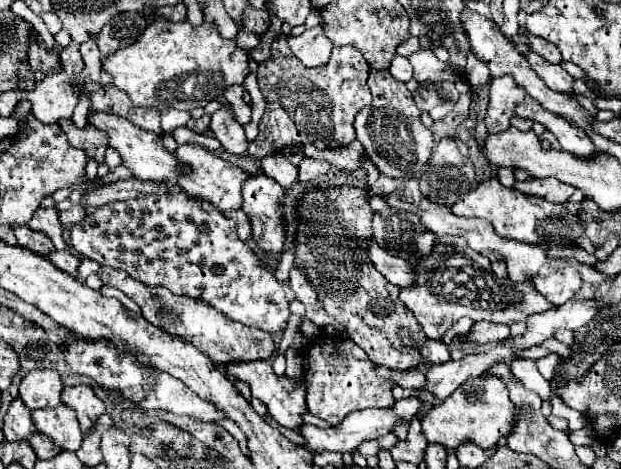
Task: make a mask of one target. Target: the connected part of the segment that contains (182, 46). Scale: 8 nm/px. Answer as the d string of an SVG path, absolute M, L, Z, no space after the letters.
M157 20L147 26L147 30L139 36L135 44L123 50L117 50L109 58L105 58L101 70L113 76L111 86L123 90L131 98L133 106L157 108L159 112L167 108L193 110L211 102L217 90L223 90L225 86L231 86L231 84L243 84L247 76L247 60L249 60L249 54L245 50L239 50L235 40L223 40L219 32L207 24L193 28L189 22L173 24L167 20Z

